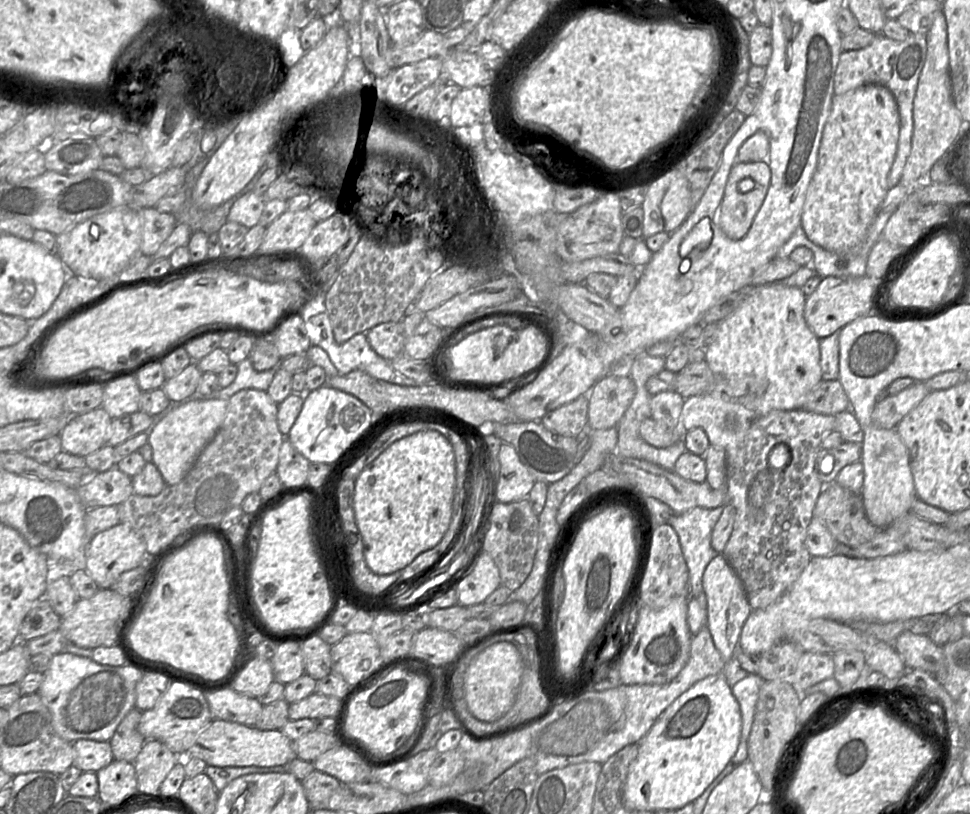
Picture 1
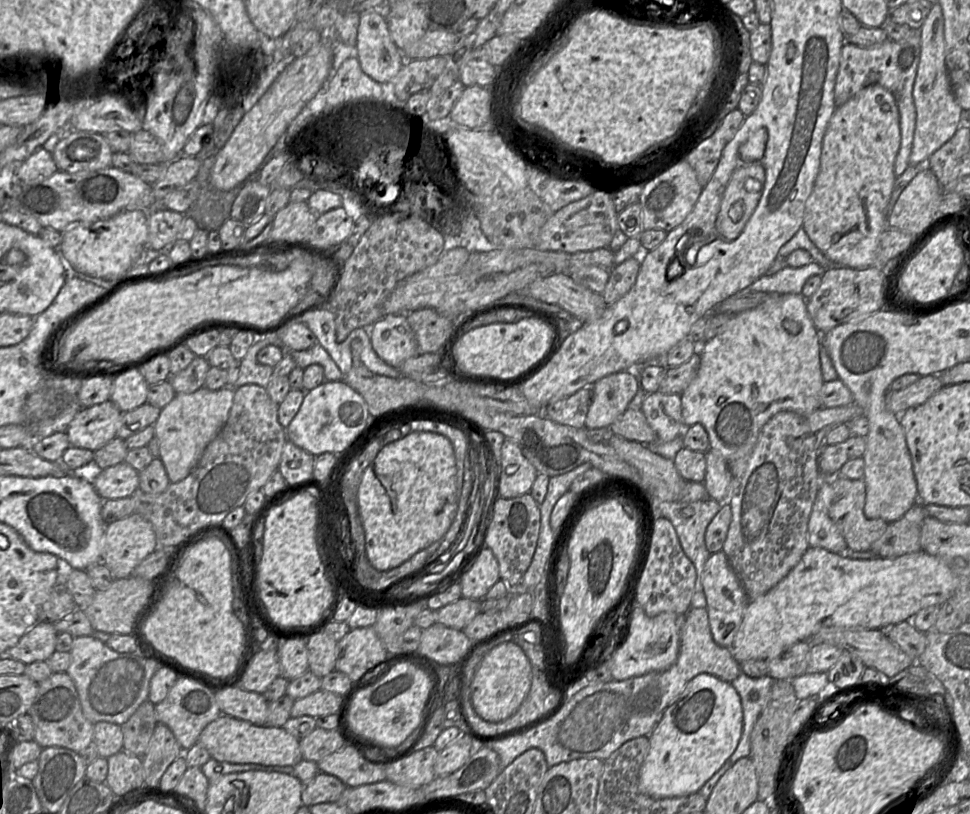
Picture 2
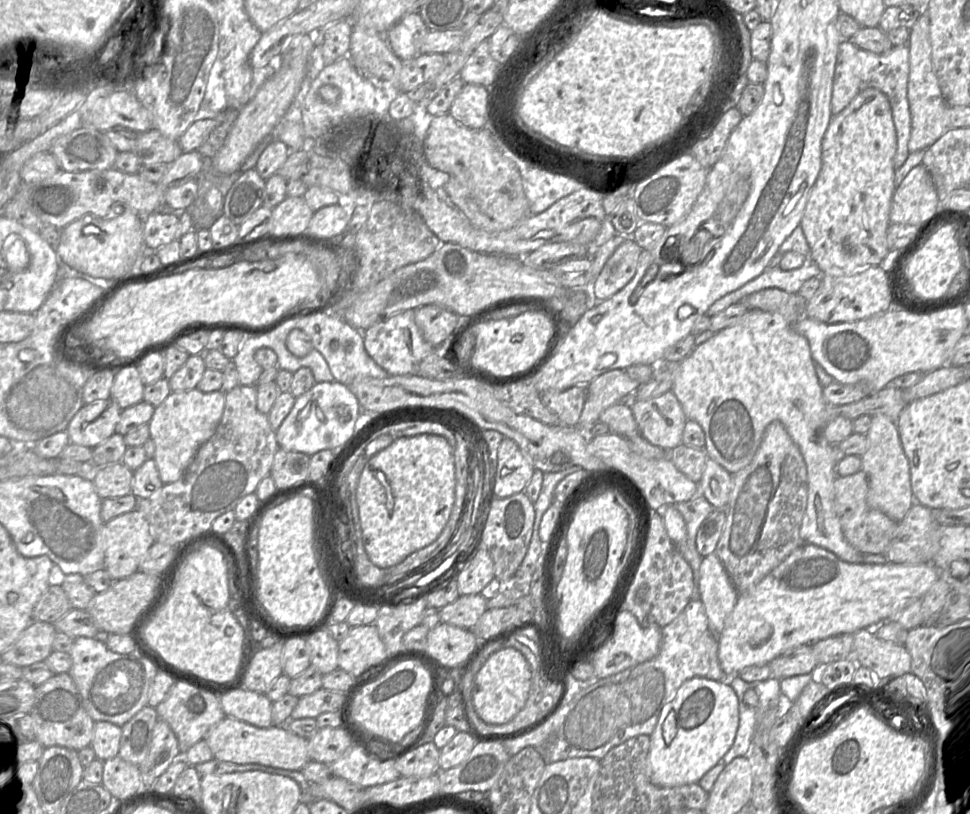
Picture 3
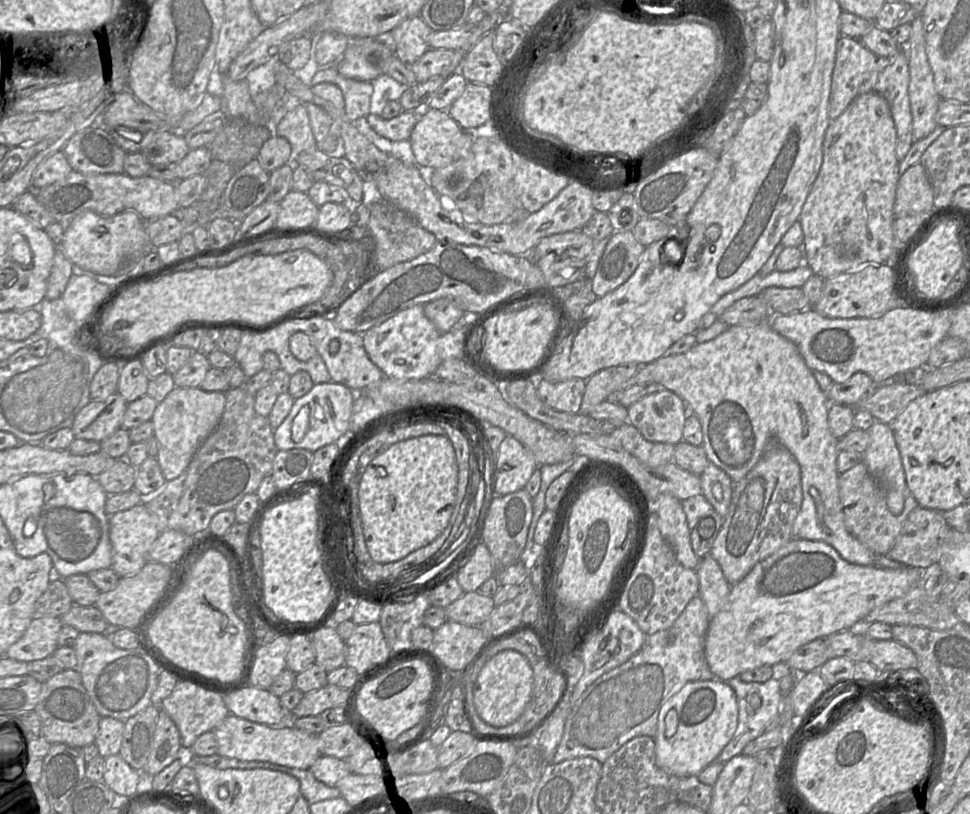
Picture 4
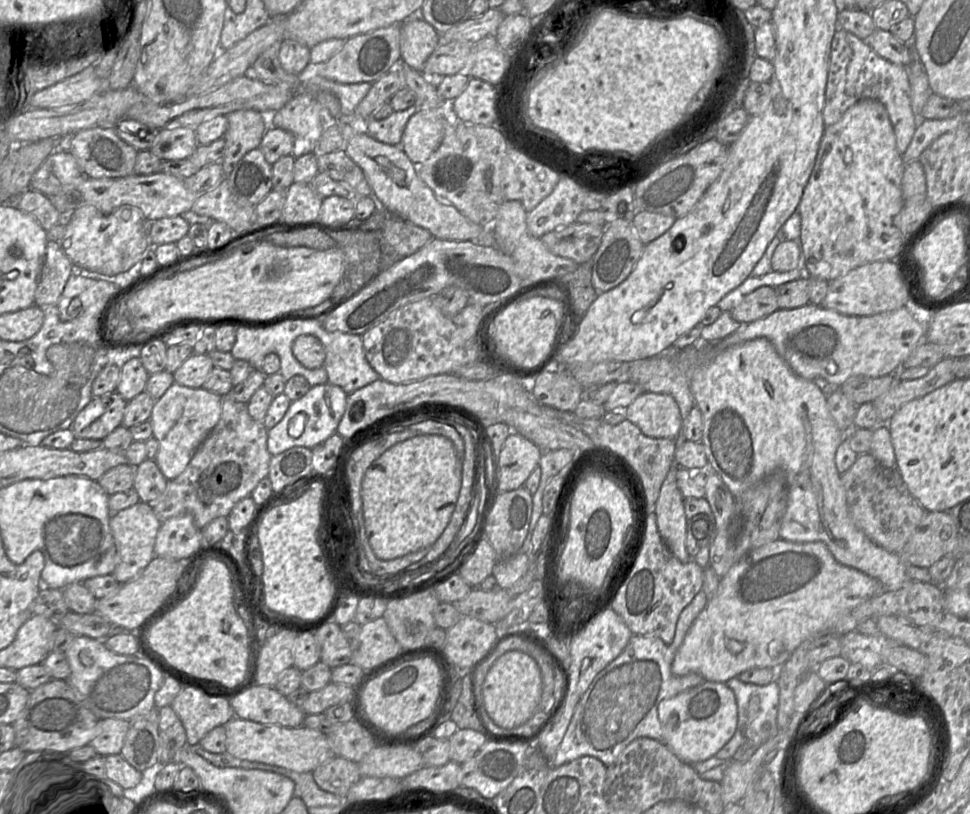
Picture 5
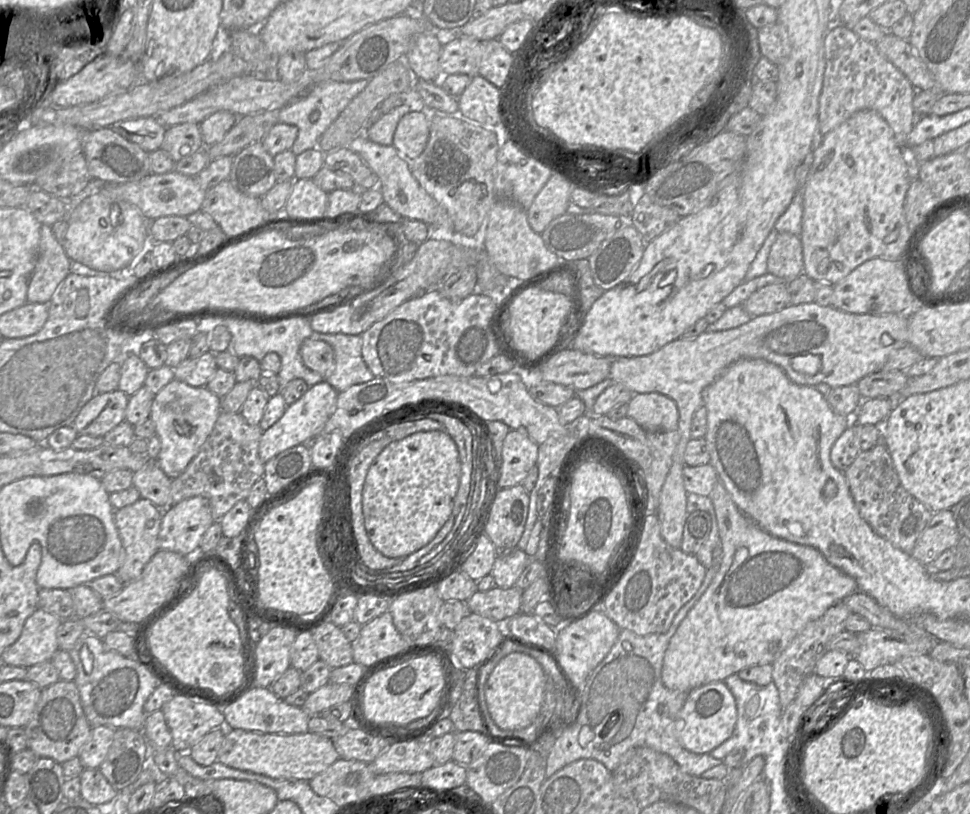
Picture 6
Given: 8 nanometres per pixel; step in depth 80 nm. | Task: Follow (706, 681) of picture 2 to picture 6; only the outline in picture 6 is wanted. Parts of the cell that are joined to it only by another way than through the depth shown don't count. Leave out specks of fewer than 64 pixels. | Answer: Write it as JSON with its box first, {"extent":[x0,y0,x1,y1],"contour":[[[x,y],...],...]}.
{"extent":[678,681,737,754],"contour":[[[724,681],[711,682],[690,691],[678,718],[683,720],[680,743],[685,749],[697,754],[709,754],[725,742],[734,731],[737,721],[735,697]]]}

